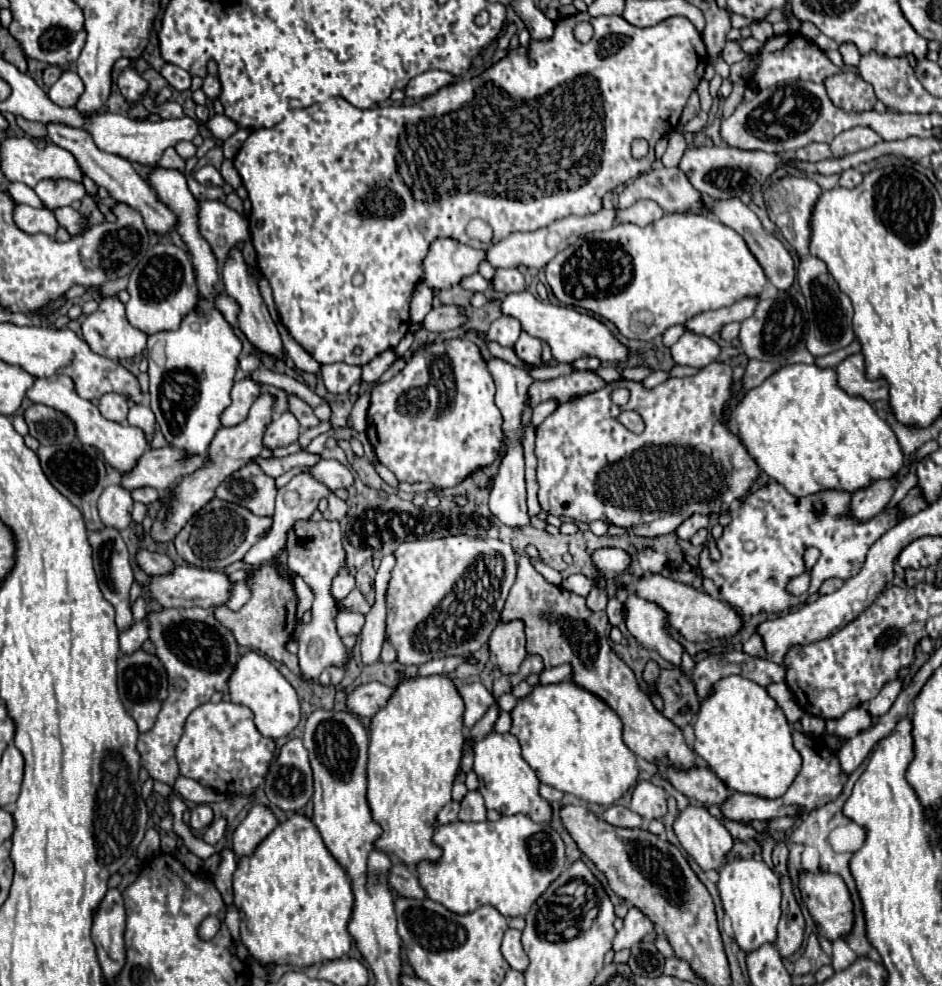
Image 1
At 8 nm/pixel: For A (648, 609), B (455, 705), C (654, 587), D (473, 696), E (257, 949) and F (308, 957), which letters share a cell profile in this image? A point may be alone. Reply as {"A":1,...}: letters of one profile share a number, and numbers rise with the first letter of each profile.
{"A":1,"B":2,"C":3,"D":4,"E":5,"F":5}

